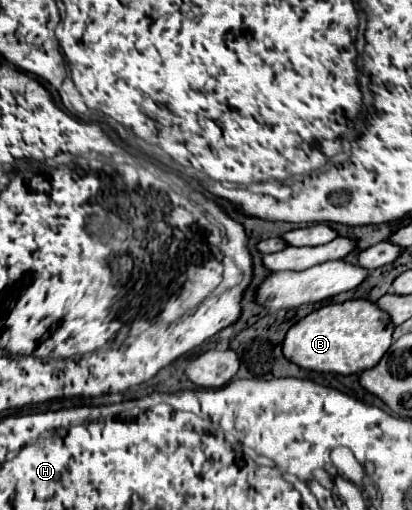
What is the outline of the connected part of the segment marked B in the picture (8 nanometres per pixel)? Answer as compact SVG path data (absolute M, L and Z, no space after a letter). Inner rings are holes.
M349 299L345 303L325 305L299 319L285 335L283 355L295 365L319 371L353 375L375 367L391 347L395 325L389 315L367 299Z

